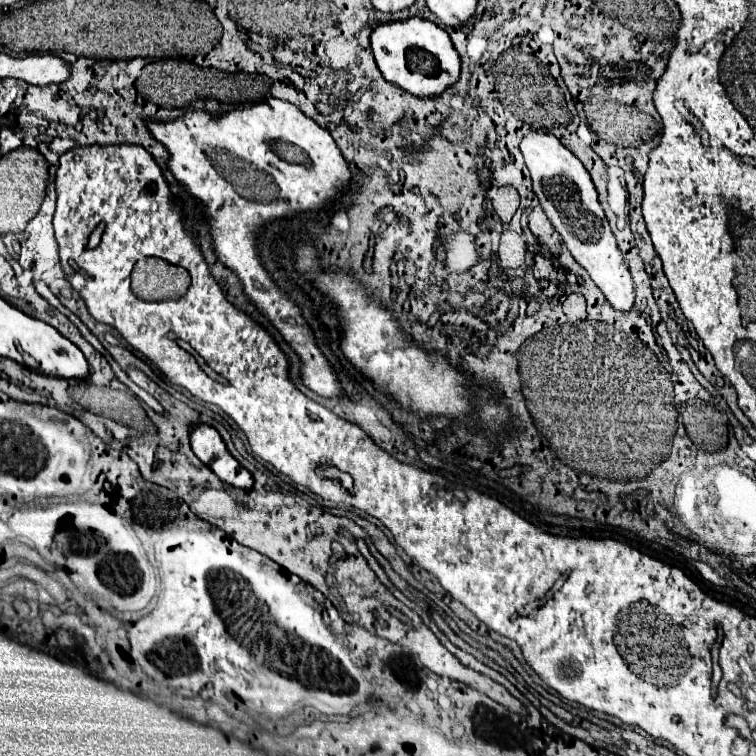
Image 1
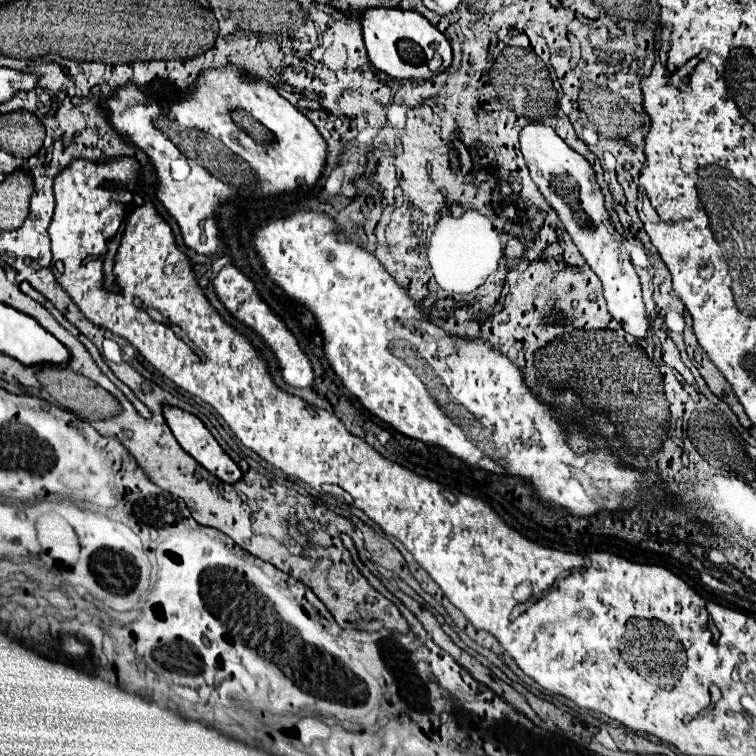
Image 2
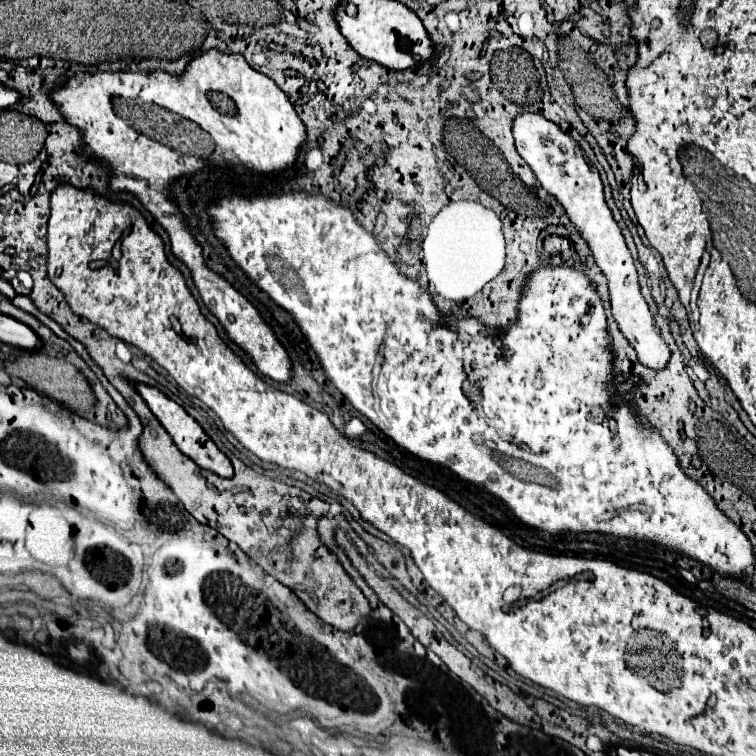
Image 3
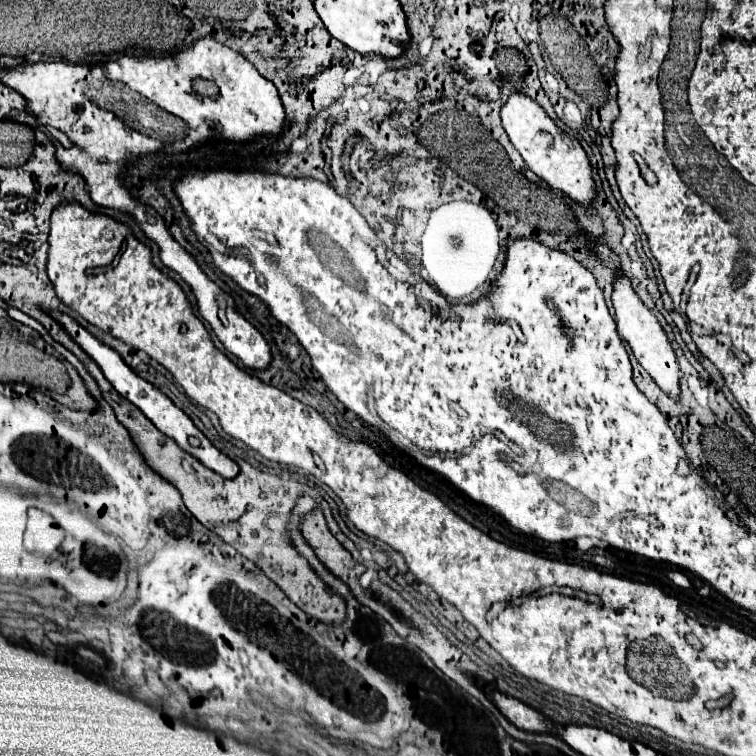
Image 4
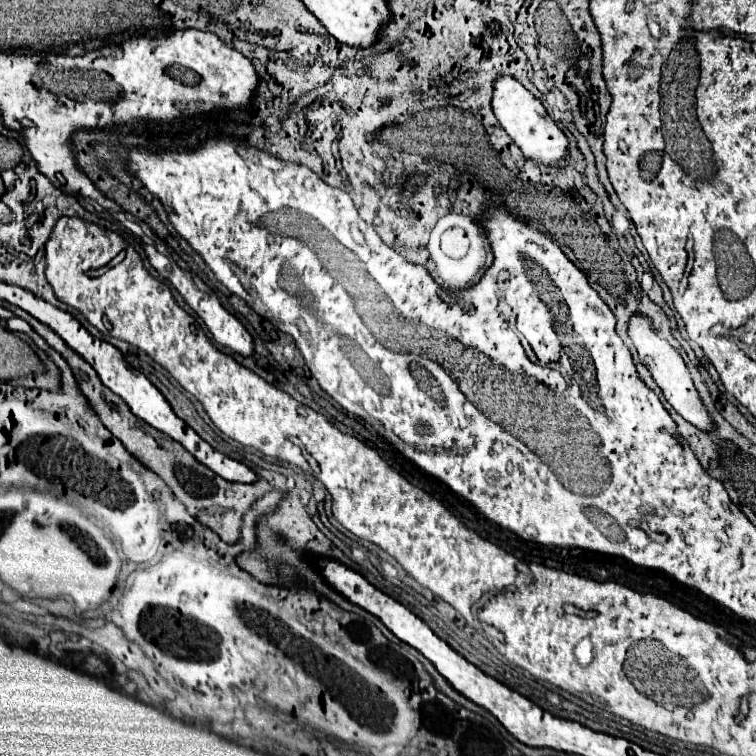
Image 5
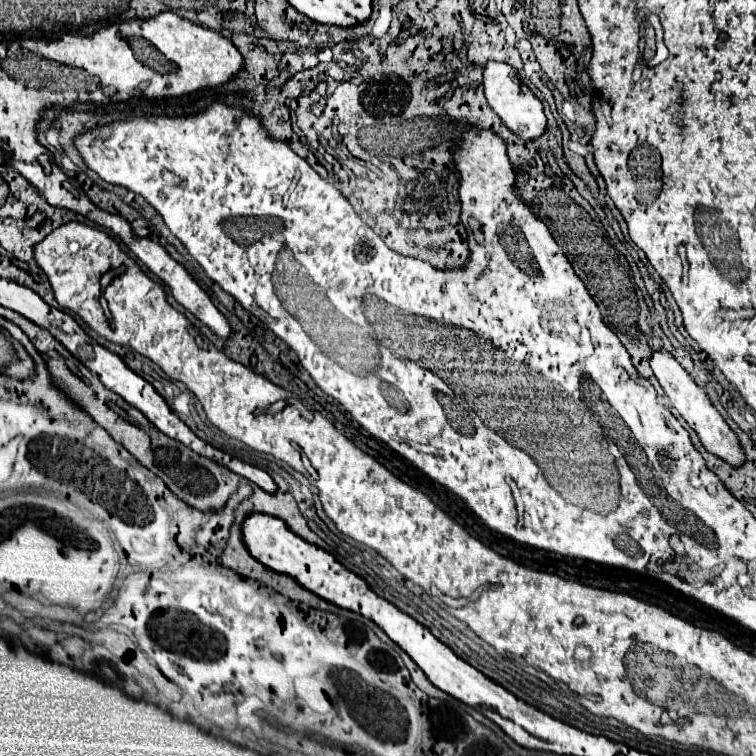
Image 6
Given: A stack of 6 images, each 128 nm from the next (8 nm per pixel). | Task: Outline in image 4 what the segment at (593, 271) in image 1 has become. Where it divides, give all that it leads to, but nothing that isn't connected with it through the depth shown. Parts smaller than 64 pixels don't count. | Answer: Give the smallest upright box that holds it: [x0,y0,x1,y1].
[500,92,680,400]

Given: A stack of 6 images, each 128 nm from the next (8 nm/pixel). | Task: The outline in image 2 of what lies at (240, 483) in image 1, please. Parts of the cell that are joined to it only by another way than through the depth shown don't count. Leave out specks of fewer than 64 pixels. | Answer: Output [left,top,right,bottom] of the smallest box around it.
[162,406,242,484]

